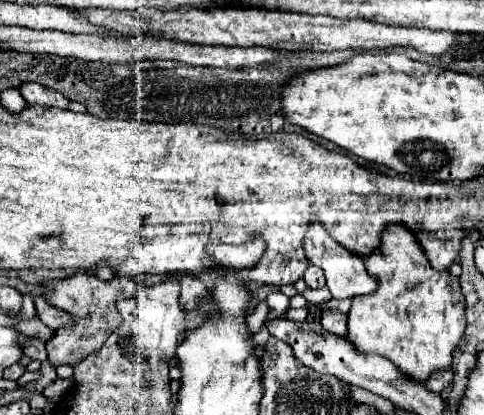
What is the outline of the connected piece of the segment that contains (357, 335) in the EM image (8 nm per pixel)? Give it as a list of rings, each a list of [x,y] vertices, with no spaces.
[[[390,224],[380,246],[364,258],[364,264],[376,276],[378,288],[368,296],[356,296],[352,302],[348,338],[356,348],[392,360],[408,372],[408,378],[420,382],[436,370],[450,368],[452,350],[466,330],[466,302],[458,278],[448,270],[432,268],[416,234],[404,224]]]

